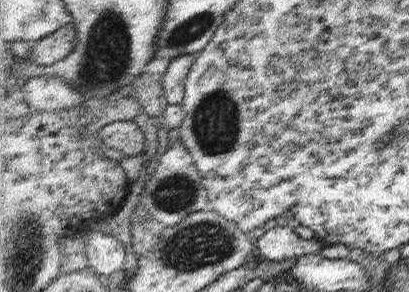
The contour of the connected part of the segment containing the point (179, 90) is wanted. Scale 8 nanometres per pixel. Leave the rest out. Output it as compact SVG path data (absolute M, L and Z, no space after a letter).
M188 54L171 61L164 78L164 88L170 104L183 104L186 98L187 80L197 59L197 54Z

